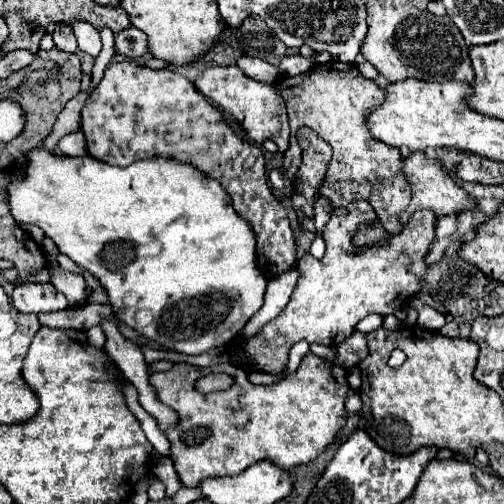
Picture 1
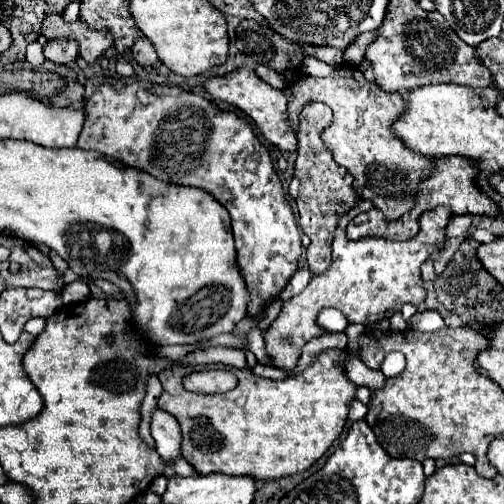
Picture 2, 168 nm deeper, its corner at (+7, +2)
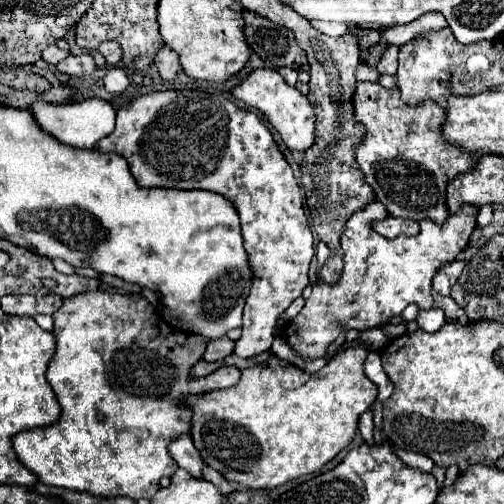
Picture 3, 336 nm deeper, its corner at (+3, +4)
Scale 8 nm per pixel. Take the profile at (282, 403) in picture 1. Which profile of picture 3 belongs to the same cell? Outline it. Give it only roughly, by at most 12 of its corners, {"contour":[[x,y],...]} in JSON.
{"contour":[[369,350],[315,374],[271,354],[187,398],[191,438],[245,488],[277,488],[351,444],[377,398]]}

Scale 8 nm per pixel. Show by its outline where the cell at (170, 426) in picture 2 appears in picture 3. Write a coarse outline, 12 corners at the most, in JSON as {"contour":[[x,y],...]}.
{"contour":[[191,436],[169,444],[173,460],[195,478],[205,466]]}

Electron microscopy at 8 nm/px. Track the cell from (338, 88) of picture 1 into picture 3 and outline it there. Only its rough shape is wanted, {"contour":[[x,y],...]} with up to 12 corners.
{"contour":[[357,82],[357,164],[395,218],[449,218],[473,154],[437,102]]}

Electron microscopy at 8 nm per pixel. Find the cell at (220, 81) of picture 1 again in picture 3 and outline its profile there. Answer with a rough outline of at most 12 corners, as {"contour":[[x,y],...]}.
{"contour":[[277,70],[233,96],[261,110],[289,150],[315,142],[313,104]]}

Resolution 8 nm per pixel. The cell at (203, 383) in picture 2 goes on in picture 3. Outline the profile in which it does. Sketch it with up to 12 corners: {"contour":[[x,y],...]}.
{"contour":[[141,294],[55,316],[61,418],[13,438],[39,482],[153,498],[207,338]]}

